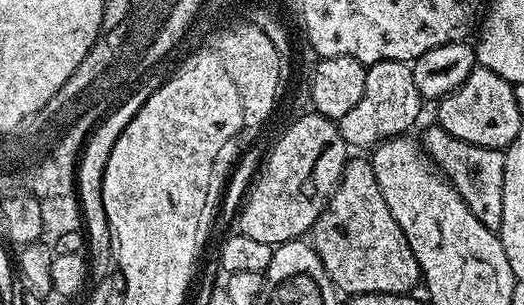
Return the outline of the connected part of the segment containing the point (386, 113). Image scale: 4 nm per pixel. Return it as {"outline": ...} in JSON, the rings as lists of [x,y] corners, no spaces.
{"outline":[[[375,62],[366,72],[366,89],[362,91],[362,100],[338,119],[340,135],[349,148],[368,146],[375,148],[387,138],[404,136],[420,118],[422,99],[418,84],[414,84],[414,72],[406,62]]]}

